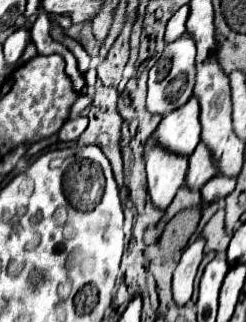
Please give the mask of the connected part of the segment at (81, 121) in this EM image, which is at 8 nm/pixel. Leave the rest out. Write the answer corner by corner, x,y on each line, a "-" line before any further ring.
77,115
77,117
69,117
63,127
59,129
59,139
61,141
75,141
87,127
87,117

